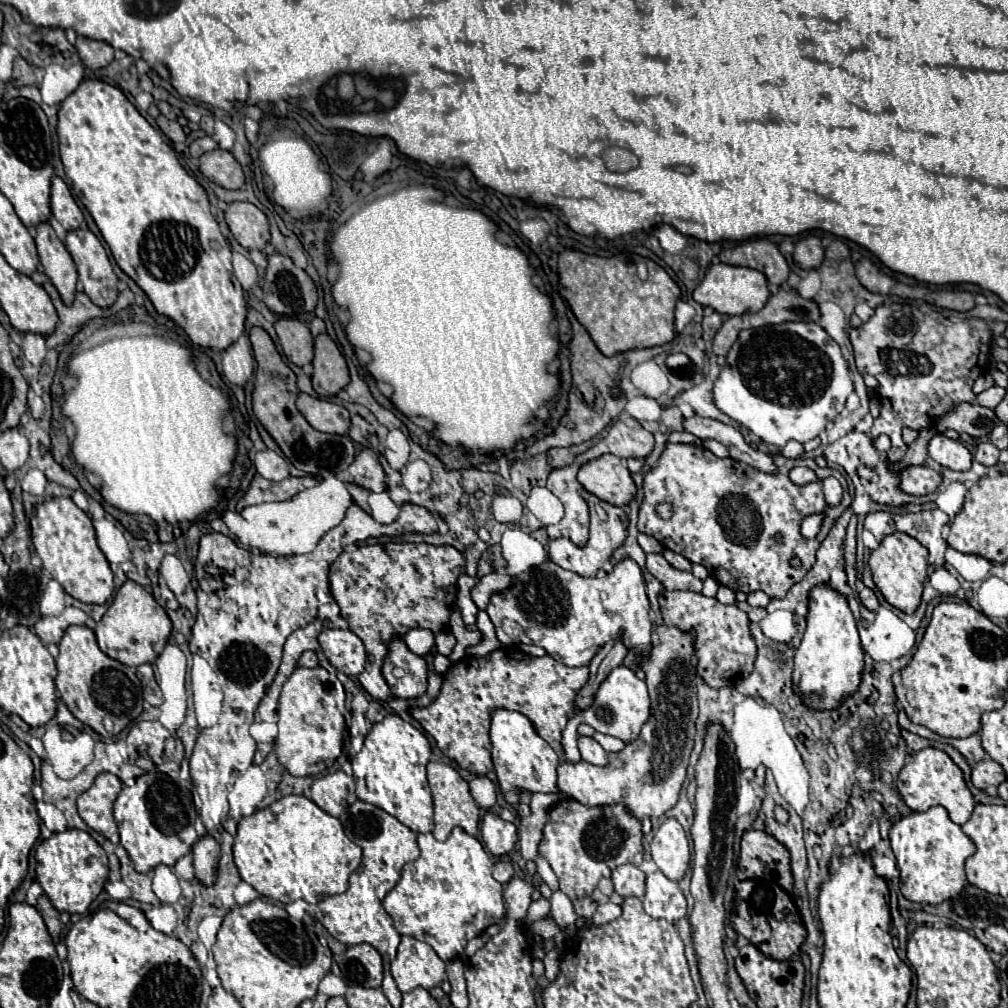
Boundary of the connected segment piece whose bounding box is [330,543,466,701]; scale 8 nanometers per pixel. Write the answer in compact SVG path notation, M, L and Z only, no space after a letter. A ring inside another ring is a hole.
M430 543L350 545L332 563L330 591L348 629L358 635L366 647L366 667L358 675L358 681L376 701L390 697L390 689L381 673L390 635L406 635L414 627L424 627L434 633L448 629L450 609L456 597L456 579L464 573L464 567L466 559L456 547Z

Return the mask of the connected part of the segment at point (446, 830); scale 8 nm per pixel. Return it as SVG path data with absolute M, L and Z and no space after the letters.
M430 761L426 765L426 771L428 771L428 783L430 783L432 799L434 799L434 831L432 831L432 835L438 841L446 841L452 827L462 827L468 835L476 835L478 823L480 823L480 809L470 795L468 783L458 775L456 769L452 769L450 765L444 765L444 763Z

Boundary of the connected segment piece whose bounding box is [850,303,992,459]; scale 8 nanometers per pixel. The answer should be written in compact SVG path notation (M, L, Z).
M892 303L890 307L876 307L866 323L850 331L850 341L858 371L870 373L880 381L878 395L888 403L888 407L882 407L880 419L872 425L872 437L876 439L886 433L892 439L888 455L890 459L898 459L906 451L900 425L912 429L930 427L940 415L950 411L954 403L976 401L972 383L990 363L988 345L992 345L992 329L984 319L974 317L952 323L938 311L922 313L908 303Z

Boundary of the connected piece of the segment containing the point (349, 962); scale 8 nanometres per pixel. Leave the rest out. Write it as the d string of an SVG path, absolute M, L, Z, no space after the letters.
M368 943L348 947L346 953L338 959L338 967L346 985L376 989L382 985L382 957Z

